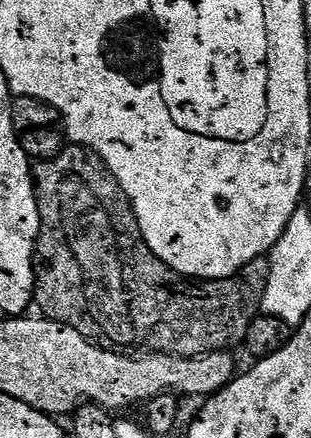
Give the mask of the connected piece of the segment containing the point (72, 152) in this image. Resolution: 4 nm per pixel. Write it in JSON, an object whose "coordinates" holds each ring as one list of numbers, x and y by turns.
{"coordinates":[[70,144,62,149,61,154,53,157,50,161,39,161,32,166,33,184,37,190,37,206,41,216,41,230,37,232,37,248,33,251,33,270,35,271,35,287,33,288,33,299,38,309,46,318,53,319,58,316,57,308,61,301,81,301,83,308,89,312,89,317,114,341,112,344,129,345,133,337,141,345,146,345,146,350,154,353,170,353,176,357,201,357,204,353,220,353,232,350,232,345,240,346,247,335,247,327,261,313,261,300,267,291,267,279,269,278,269,258,268,256,257,257,251,263,247,263,233,277,224,277,218,281,203,281,200,279,190,279,176,273,167,263,158,259,151,247,143,239,143,231,137,222,137,216,133,210,133,204,127,199,123,187,115,179,115,175,103,163,103,159,92,149,86,149,83,145]]}

